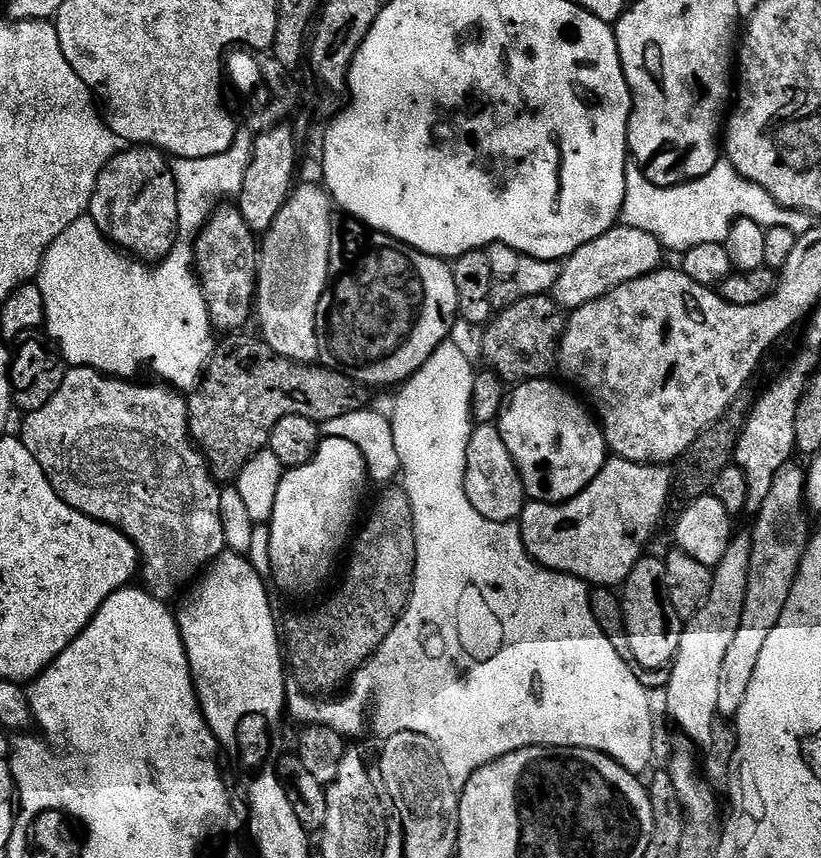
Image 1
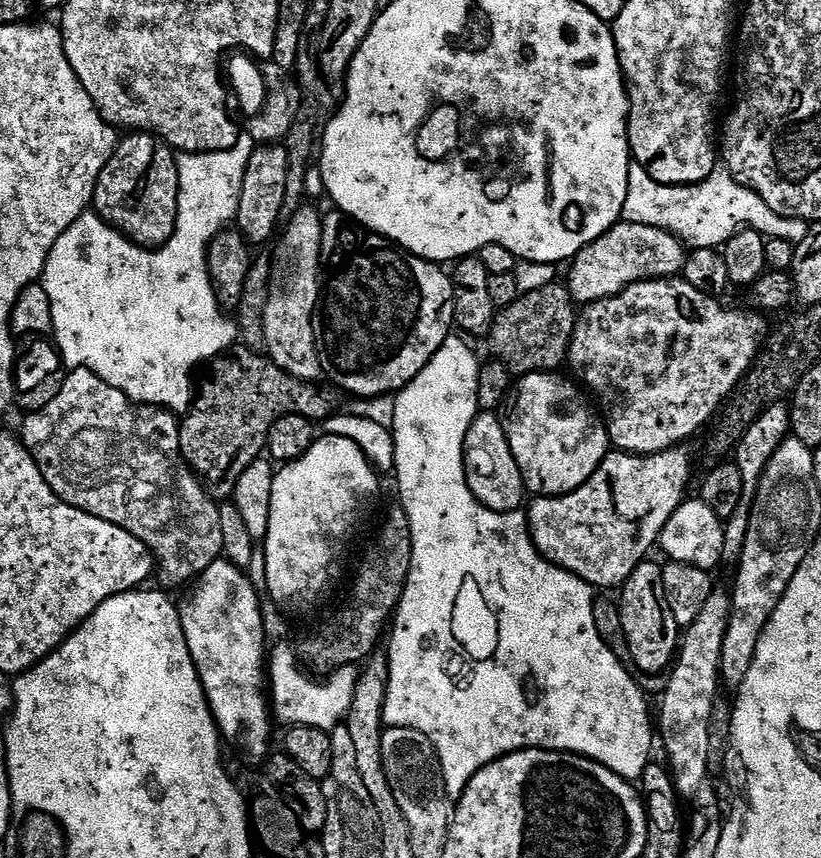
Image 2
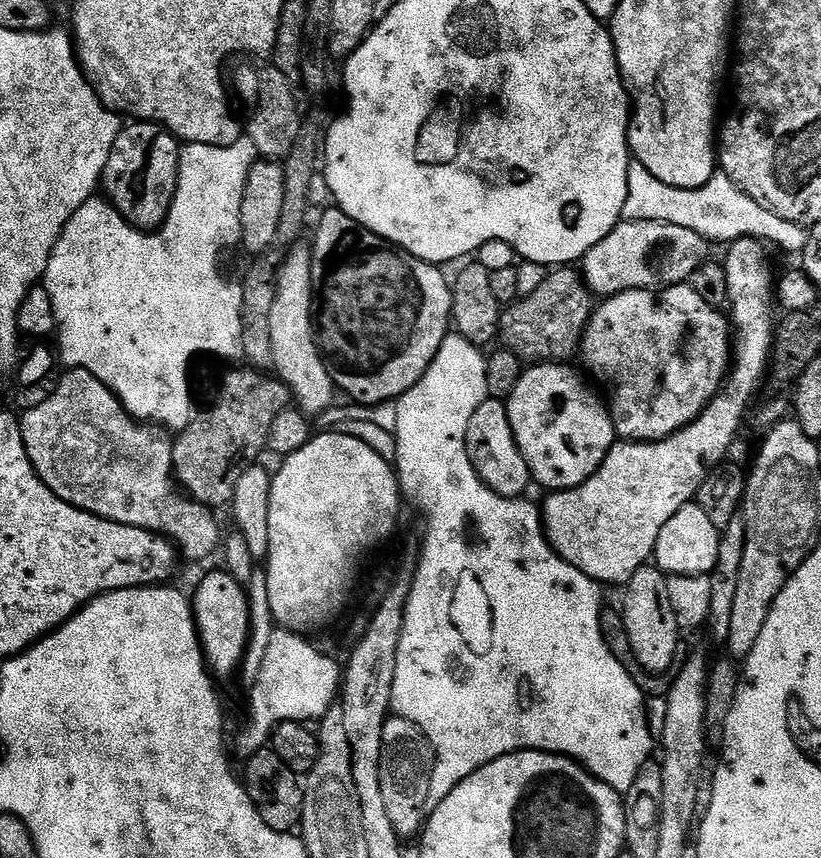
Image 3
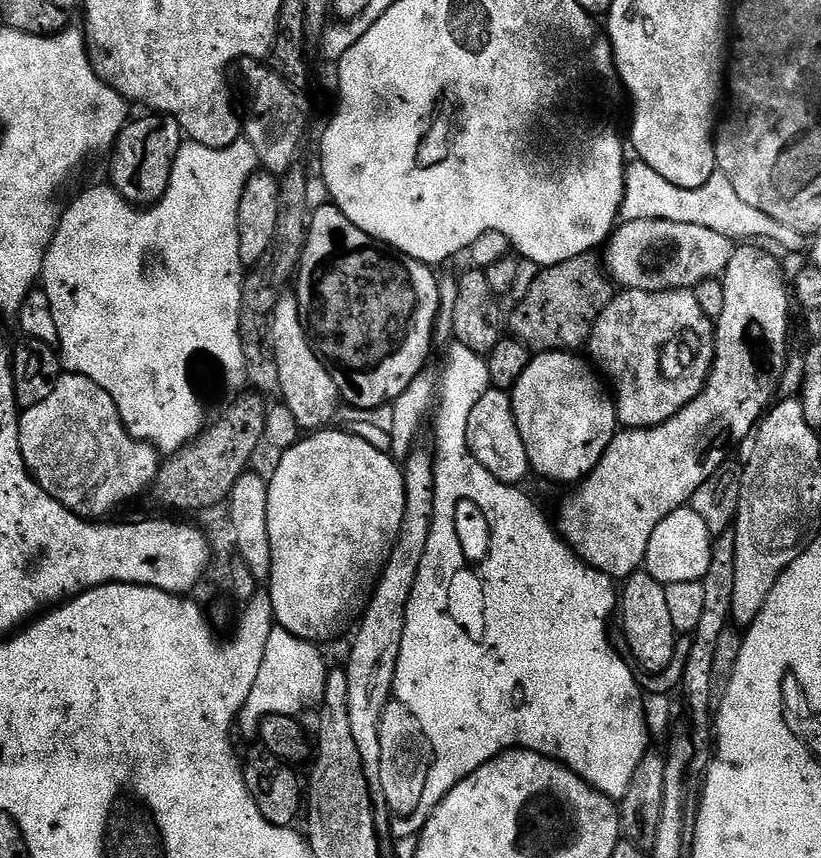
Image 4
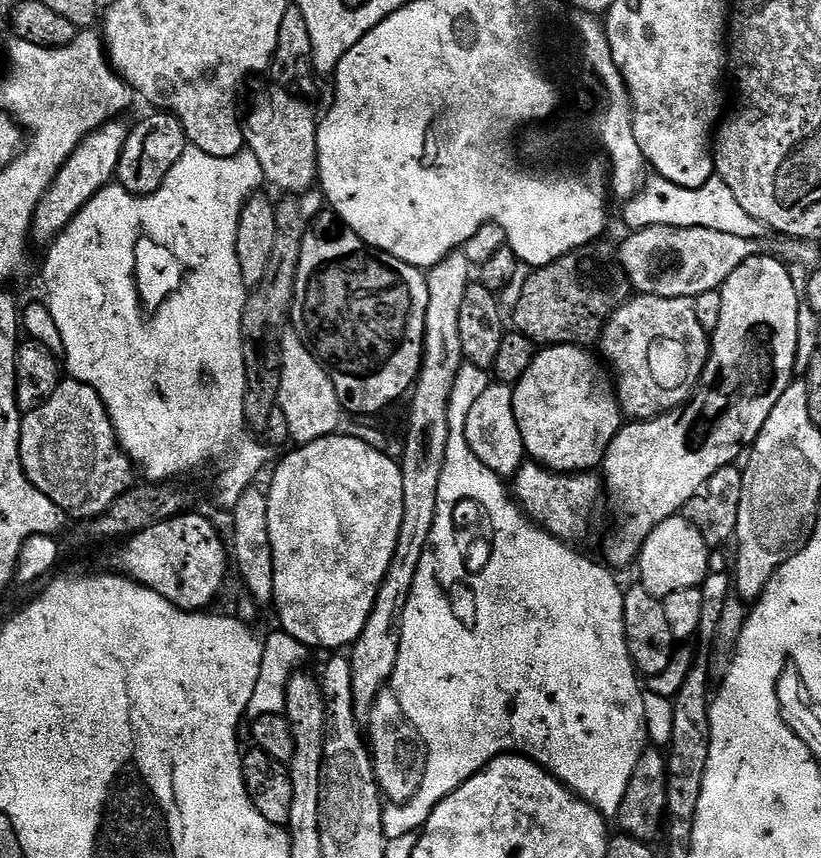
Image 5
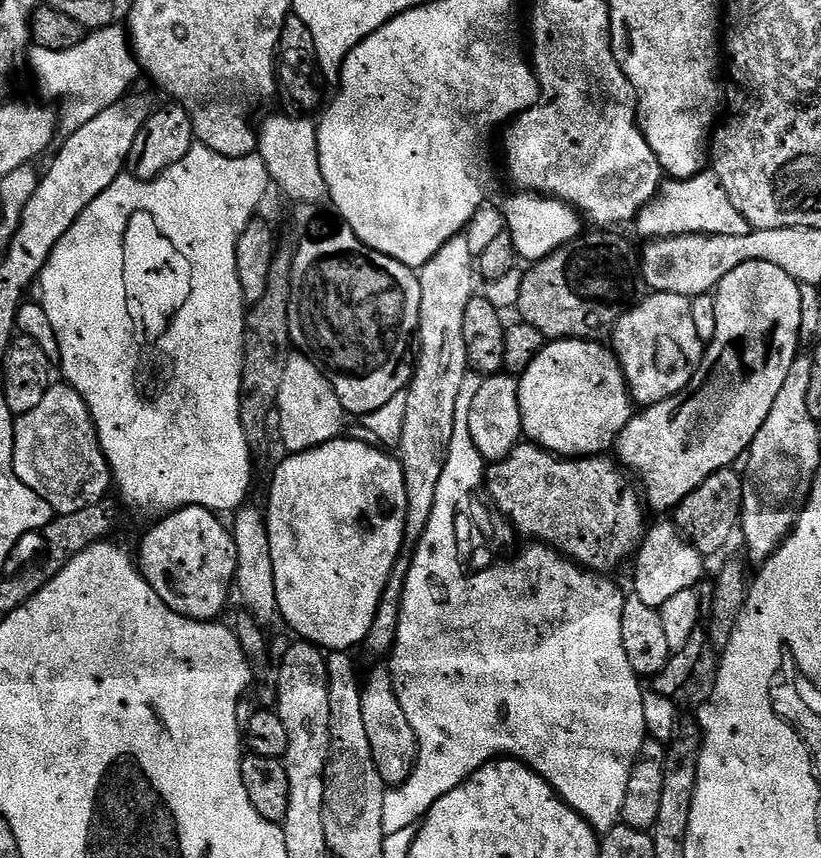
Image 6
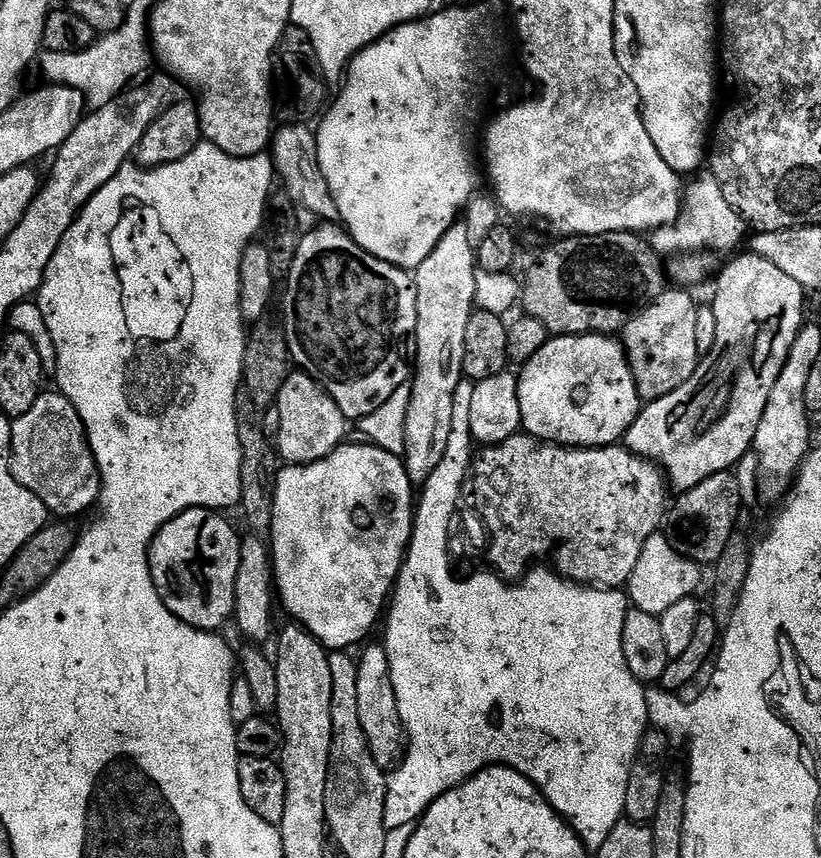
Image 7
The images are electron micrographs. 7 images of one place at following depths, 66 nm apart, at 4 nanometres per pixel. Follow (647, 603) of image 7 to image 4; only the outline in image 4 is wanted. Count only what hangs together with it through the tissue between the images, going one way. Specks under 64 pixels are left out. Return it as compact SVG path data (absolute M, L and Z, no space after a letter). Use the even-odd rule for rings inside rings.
M685 506L666 514L662 522L650 534L650 546L646 550L644 568L653 578L665 586L676 582L703 581L706 570L710 570L713 535L706 530L706 522L694 514L691 506Z

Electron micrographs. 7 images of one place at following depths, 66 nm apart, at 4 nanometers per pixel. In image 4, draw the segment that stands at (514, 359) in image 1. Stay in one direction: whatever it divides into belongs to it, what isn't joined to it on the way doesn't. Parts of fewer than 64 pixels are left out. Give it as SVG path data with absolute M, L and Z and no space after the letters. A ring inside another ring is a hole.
M592 254L575 256L566 262L550 264L540 270L529 292L515 305L516 309L513 310L512 317L509 320L507 317L507 327L508 324L512 327L511 335L536 354L541 352L575 353L583 349L594 330L594 322L598 322L602 310L606 310L606 306L614 295L613 281L606 275L601 261L597 257L595 260L594 257L595 255Z

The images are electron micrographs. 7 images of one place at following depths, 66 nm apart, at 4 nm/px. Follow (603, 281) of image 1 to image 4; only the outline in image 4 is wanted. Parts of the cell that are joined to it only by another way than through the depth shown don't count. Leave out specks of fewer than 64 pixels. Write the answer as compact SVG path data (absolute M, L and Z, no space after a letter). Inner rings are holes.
M629 220L621 223L613 231L603 249L602 264L607 275L621 289L633 288L647 292L682 292L694 290L707 280L723 277L733 251L734 244L729 237L718 234L714 230L706 230L706 226L694 226L693 224L670 222L669 220Z

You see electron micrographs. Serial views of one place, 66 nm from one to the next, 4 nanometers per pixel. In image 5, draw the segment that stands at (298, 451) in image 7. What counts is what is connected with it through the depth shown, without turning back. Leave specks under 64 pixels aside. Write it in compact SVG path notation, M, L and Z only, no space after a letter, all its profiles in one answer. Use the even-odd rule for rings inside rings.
M288 330L284 334L280 340L278 412L283 419L287 435L290 440L292 436L293 445L296 446L337 435L342 428L342 409L338 394L334 390L334 382L330 382L326 370L316 361L316 357L311 356L308 347L301 342L295 331Z

